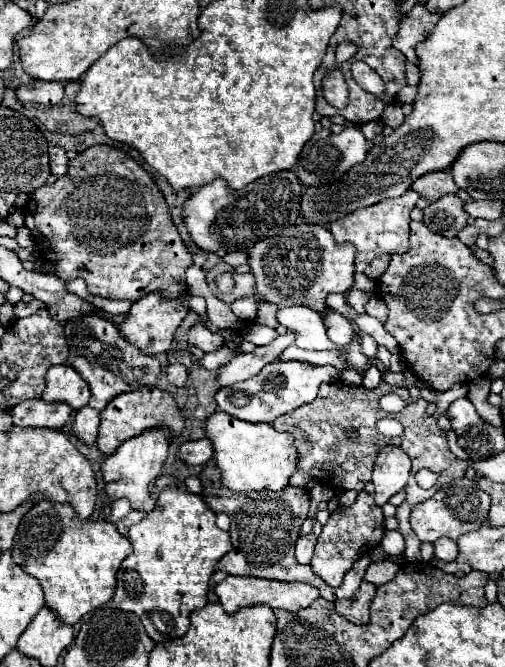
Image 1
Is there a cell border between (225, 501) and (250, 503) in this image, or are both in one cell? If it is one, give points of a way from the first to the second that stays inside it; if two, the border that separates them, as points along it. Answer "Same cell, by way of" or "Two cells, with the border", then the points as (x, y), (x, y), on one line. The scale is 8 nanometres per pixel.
Same cell, by way of (237, 503)

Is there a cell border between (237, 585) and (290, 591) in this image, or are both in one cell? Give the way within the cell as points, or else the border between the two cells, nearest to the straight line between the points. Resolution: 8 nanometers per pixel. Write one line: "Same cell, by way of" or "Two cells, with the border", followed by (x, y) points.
Same cell, by way of (264, 594)

